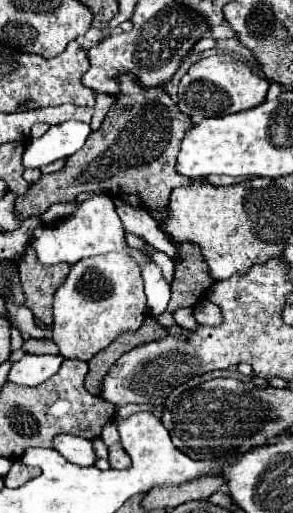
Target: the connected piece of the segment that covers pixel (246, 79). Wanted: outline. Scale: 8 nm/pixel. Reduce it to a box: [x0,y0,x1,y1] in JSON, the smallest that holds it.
[178,56,268,118]

